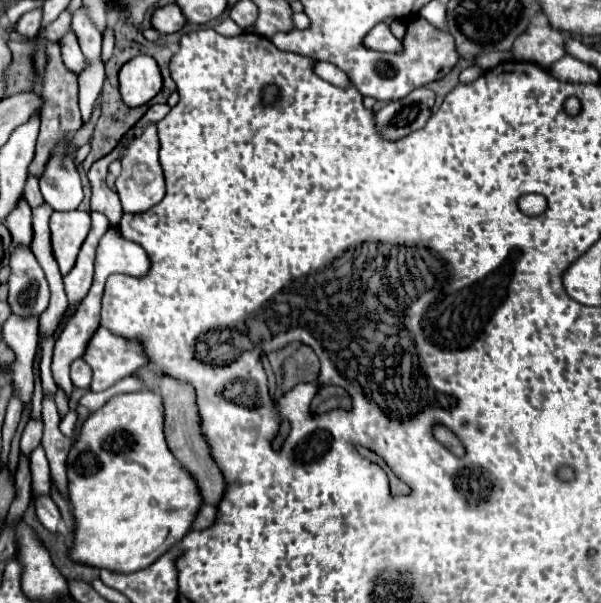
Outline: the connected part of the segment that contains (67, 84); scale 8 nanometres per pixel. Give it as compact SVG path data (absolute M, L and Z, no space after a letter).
M53 42L53 48L47 48L47 72L45 72L45 78L43 78L43 90L41 90L41 96L45 98L45 106L41 110L41 132L39 132L39 138L37 138L37 150L35 150L35 158L29 166L29 172L35 174L37 178L41 176L43 168L45 168L45 162L51 154L51 148L53 144L63 136L63 134L71 134L75 130L79 130L81 126L81 112L79 112L79 96L77 96L77 74L71 72L63 58L61 58L61 46L57 42Z

